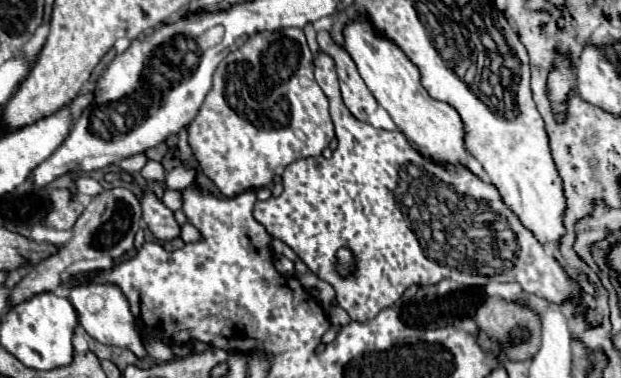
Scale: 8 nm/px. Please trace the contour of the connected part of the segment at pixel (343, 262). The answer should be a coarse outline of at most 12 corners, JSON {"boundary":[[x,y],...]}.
{"boundary":[[346,247],[336,253],[336,271],[344,279],[356,271],[354,253]]}

